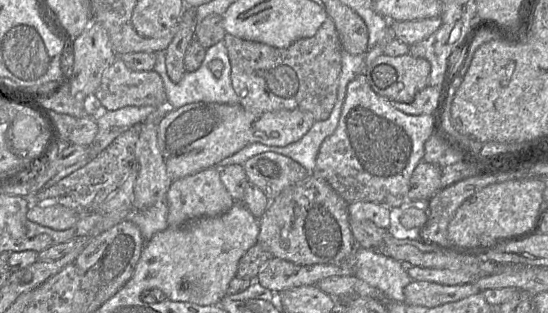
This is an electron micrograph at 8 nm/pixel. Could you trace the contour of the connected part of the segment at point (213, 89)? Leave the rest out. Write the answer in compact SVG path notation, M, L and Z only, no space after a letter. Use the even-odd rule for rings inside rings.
M223 40L208 48L201 66L193 72L186 71L181 81L178 83L174 83L167 74L165 51L159 51L155 54L156 63L153 70L157 72L163 80L167 102L166 104L156 108L154 112L149 115L146 121L152 121L157 124L157 122L171 109L180 108L184 105L195 102L212 102L229 105L239 104L239 98L237 97L231 83L231 64L228 51ZM214 59L219 59L224 64L224 68L220 76L214 75L210 70L210 62Z

